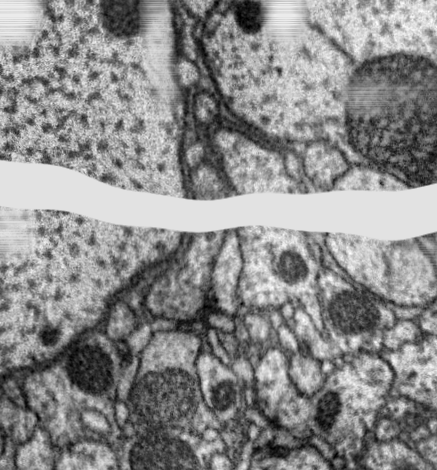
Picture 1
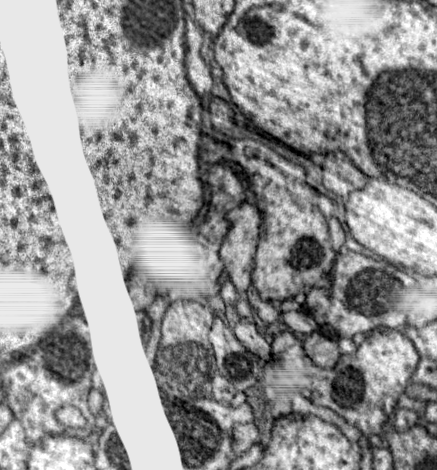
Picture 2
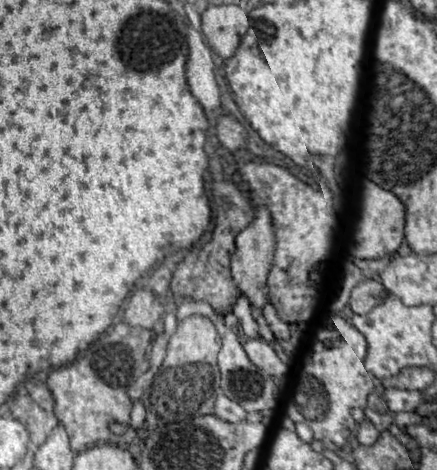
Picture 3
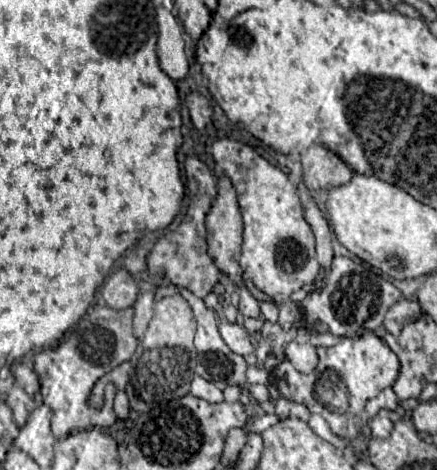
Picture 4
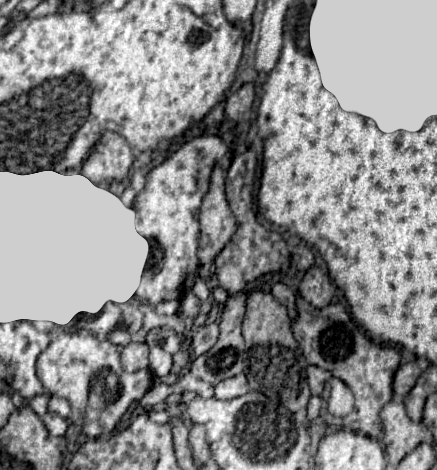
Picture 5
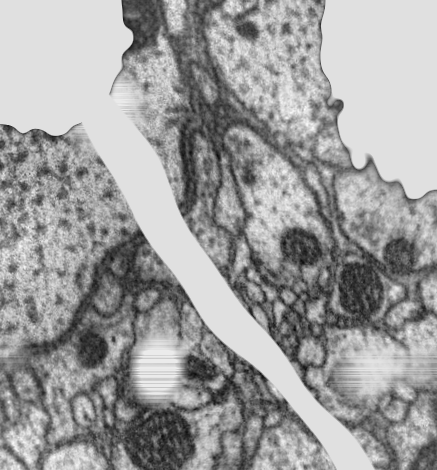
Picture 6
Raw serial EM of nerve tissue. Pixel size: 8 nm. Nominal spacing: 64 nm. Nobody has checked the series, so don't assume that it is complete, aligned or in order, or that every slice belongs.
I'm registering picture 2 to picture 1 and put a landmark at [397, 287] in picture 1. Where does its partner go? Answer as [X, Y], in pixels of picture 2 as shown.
[419, 256]

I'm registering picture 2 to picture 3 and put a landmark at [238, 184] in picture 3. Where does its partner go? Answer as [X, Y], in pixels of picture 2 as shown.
[229, 159]

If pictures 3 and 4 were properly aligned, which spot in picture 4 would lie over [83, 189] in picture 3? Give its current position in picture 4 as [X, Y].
[71, 175]

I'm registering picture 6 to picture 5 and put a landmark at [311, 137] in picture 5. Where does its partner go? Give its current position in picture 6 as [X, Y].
[143, 123]

